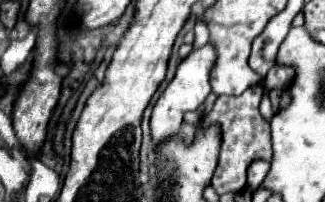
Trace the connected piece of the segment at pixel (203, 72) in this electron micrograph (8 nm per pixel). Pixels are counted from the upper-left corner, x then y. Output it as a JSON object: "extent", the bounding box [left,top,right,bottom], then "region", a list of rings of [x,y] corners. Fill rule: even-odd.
{"extent":[150,43,216,149],"region":[[[206,43],[200,49],[194,49],[180,65],[176,71],[176,77],[170,81],[170,85],[164,89],[164,93],[158,97],[158,103],[152,109],[150,117],[150,135],[152,135],[152,145],[158,149],[164,141],[170,141],[172,137],[178,135],[182,117],[186,111],[196,111],[204,99],[208,97],[210,89],[210,73],[216,63],[216,47],[212,43]]]}

